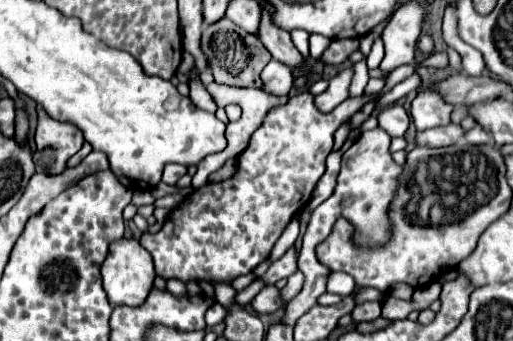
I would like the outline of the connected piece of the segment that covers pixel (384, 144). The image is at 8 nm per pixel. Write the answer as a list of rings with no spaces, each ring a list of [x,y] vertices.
[[[374,129],[374,131],[366,131],[362,133],[362,139],[358,137],[352,147],[348,151],[344,151],[342,155],[342,167],[338,173],[338,183],[334,193],[312,211],[308,229],[302,237],[302,249],[300,249],[300,257],[298,257],[298,267],[304,273],[304,287],[302,291],[286,305],[284,309],[284,317],[280,323],[286,325],[296,325],[296,321],[310,309],[316,305],[318,295],[322,295],[326,291],[326,279],[328,279],[328,269],[316,259],[316,245],[321,243],[330,235],[332,225],[336,223],[336,219],[342,215],[346,219],[350,219],[352,223],[358,223],[360,229],[360,241],[362,245],[384,245],[390,237],[390,221],[388,221],[388,207],[390,201],[394,199],[396,193],[396,185],[398,185],[398,173],[402,171],[402,167],[398,167],[392,157],[390,157],[390,135],[382,129]]]

